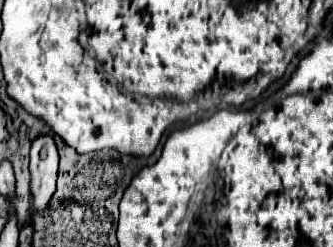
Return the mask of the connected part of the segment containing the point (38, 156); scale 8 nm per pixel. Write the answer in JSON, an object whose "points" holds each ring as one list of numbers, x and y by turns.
{"points":[[49,135,37,137,31,145,31,165,29,165,33,213,45,209,45,205,51,201,55,193,57,163,59,163,59,155,55,141]]}

